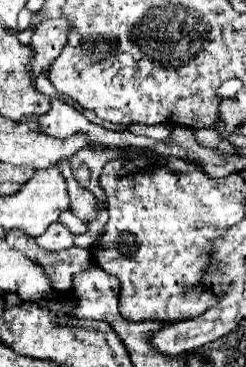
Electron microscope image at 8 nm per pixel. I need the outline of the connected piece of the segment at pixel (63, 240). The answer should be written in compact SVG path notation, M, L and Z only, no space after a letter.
M52 223L38 239L36 243L40 247L44 247L46 251L62 251L66 247L72 247L74 245L74 237L72 233L62 225L62 223Z

